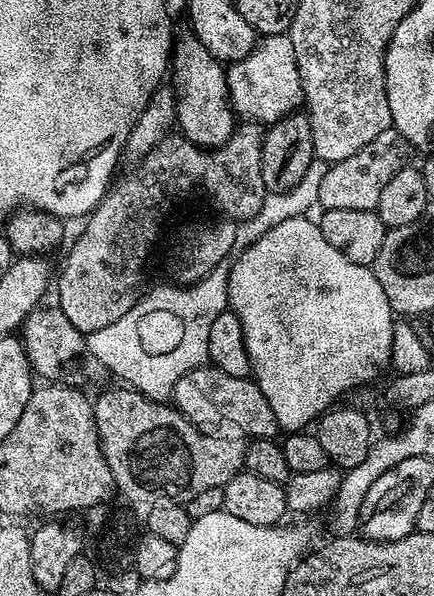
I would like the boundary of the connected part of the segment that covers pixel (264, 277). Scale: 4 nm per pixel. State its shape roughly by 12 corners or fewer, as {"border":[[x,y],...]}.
{"border":[[312,218],[229,267],[251,378],[304,432],[393,357],[372,266]]}

